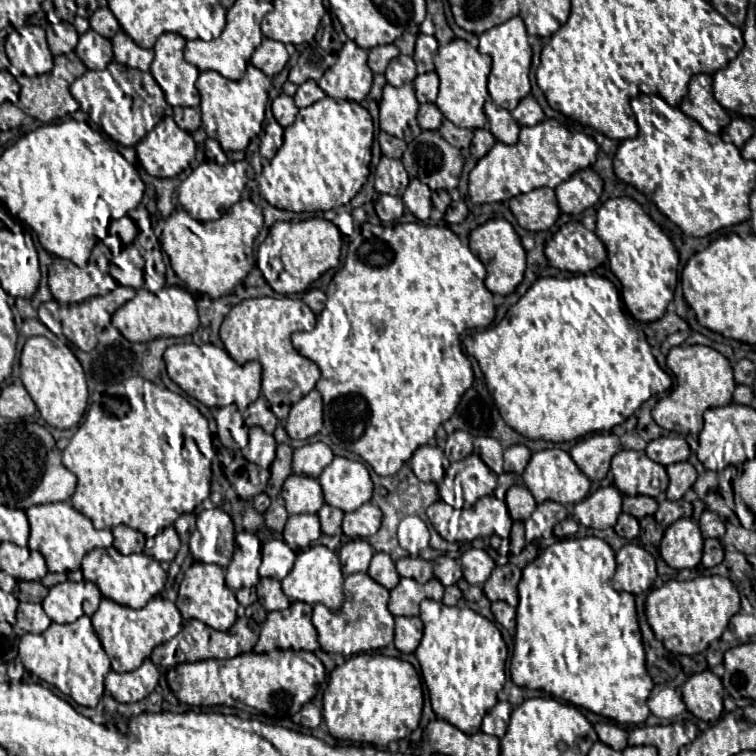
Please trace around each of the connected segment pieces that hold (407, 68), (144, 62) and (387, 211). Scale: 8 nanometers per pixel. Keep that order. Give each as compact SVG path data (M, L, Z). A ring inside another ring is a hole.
M398 55L396 59L392 59L392 63L386 67L384 77L392 87L402 87L404 83L412 83L416 77L416 65L412 57Z
M118 31L112 37L112 45L114 45L114 61L128 65L128 67L136 67L140 71L150 69L150 63L154 59L154 51L138 47L124 31Z
M380 195L376 197L374 201L374 207L376 207L376 213L382 221L390 223L394 219L400 219L402 213L404 213L404 203L400 197L392 197L392 195Z

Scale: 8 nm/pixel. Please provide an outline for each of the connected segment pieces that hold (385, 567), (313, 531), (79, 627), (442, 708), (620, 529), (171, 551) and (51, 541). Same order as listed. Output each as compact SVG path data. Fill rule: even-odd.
M376 553L376 555L372 557L368 575L370 575L374 581L378 581L380 585L384 585L386 589L396 587L396 583L400 581L400 575L396 573L394 561L390 559L388 553Z
M290 515L284 527L284 541L296 553L308 549L322 535L320 521L316 515Z
M82 615L74 623L52 623L44 635L24 633L18 645L18 658L24 669L48 685L58 687L64 695L70 695L78 705L96 707L104 693L104 677L110 673L111 661L102 649L102 643L90 623L90 617Z
M432 599L420 603L424 637L416 649L422 679L430 693L434 713L472 735L480 731L482 717L498 703L498 693L506 682L506 643L500 629L472 609L448 607Z
M622 513L622 515L618 517L618 523L614 525L614 531L616 531L620 537L624 537L626 541L632 541L632 539L636 539L638 533L640 533L638 519L632 517L632 515L628 515L628 513Z
M166 527L164 531L160 531L160 535L154 537L154 545L150 547L150 557L154 557L156 561L172 561L176 557L180 549L180 539L178 533L174 531L174 527Z
M46 503L46 505L34 505L26 511L30 521L30 539L28 547L32 551L40 551L46 559L48 571L54 573L68 573L80 569L82 557L96 549L96 547L110 547L112 545L112 533L110 529L94 529L92 521L78 513L70 503Z

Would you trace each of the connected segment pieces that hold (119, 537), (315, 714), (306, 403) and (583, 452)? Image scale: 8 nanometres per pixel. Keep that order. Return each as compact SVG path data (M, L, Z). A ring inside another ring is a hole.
M118 525L112 529L114 533L114 547L124 553L124 555L130 555L130 553L142 553L144 551L144 541L146 537L140 533L140 531L134 531L130 527L124 527L124 525Z
M306 703L306 705L292 717L292 721L294 721L296 725L314 729L314 727L320 725L320 721L322 721L322 713L320 713L320 709L318 709L314 703Z
M312 389L298 403L294 403L284 427L292 439L304 441L316 435L322 429L322 395Z
M594 433L570 449L570 457L590 481L602 481L610 469L610 459L620 451L614 433Z

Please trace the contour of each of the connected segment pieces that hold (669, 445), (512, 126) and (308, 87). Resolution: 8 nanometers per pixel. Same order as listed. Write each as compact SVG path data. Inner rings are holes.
M658 437L654 441L648 443L646 447L646 455L660 463L660 465L672 465L672 463L680 463L686 461L690 455L690 447L682 437Z
M490 99L484 103L484 113L488 117L488 123L490 123L490 131L492 135L502 141L502 143L508 143L508 145L514 145L518 141L518 133L520 133L520 125L512 119L512 115L498 107L496 103L492 103Z
M306 81L298 87L298 91L294 95L294 101L302 109L302 107L308 107L308 105L324 99L324 97L326 97L326 93L316 85L316 81Z

